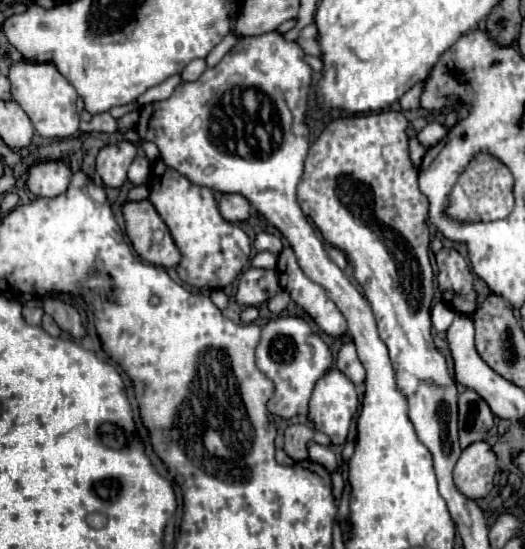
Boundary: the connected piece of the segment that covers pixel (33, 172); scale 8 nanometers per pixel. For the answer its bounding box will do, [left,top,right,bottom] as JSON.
[26,160,70,196]

